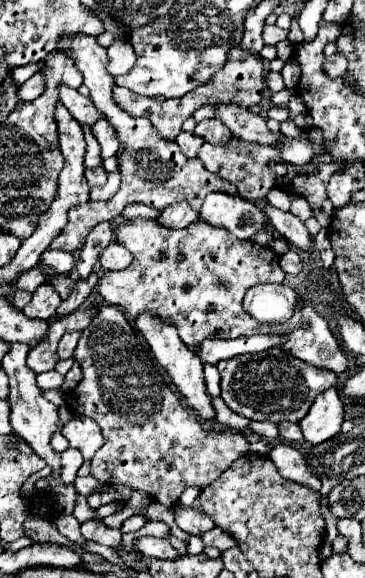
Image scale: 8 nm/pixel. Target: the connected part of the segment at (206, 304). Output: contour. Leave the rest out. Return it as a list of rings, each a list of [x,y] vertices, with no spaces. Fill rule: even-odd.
[[[131,219],[115,227],[115,235],[117,235],[117,241],[133,253],[133,263],[131,267],[123,271],[107,271],[99,283],[99,295],[109,305],[123,307],[131,315],[149,311],[163,319],[173,321],[179,329],[179,337],[191,351],[195,351],[195,347],[199,347],[199,343],[207,337],[235,339],[235,337],[257,335],[257,333],[279,333],[279,331],[303,325],[301,317],[303,303],[301,301],[298,301],[294,315],[283,325],[281,323],[275,323],[275,325],[257,323],[251,315],[245,315],[243,311],[241,301],[249,287],[257,283],[273,283],[273,281],[281,283],[285,279],[285,273],[279,267],[279,255],[269,247],[261,247],[253,241],[235,239],[223,227],[213,227],[201,219],[191,223],[185,229],[167,229],[155,223],[155,219]]]

